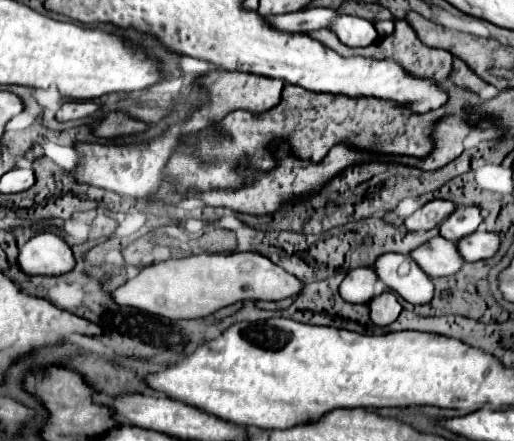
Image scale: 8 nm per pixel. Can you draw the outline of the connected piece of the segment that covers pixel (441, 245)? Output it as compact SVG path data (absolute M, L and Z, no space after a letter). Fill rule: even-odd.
M435 237L423 243L411 253L411 257L429 277L455 275L465 263L465 259L461 259L461 253L457 251L457 243L447 241L443 237Z

